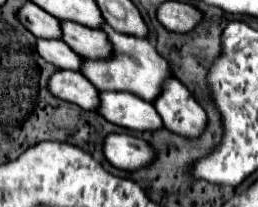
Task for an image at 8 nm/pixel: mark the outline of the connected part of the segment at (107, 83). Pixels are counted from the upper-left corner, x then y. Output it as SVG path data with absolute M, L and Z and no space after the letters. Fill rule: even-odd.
M109 24L103 26L103 32L109 36L113 44L113 56L107 60L85 60L81 74L99 90L133 92L135 96L141 96L143 100L153 102L161 94L161 84L173 76L169 64L165 64L165 58L159 56L157 50L147 40L119 34Z

